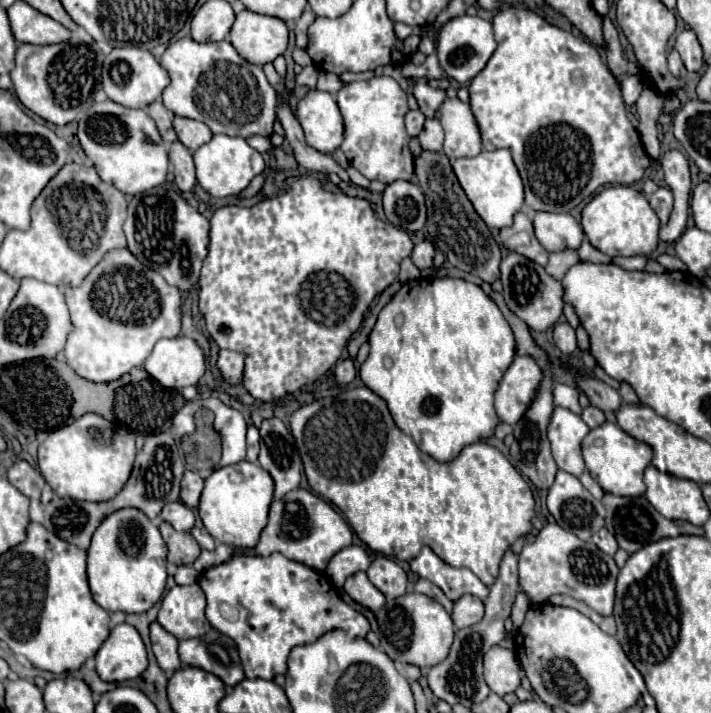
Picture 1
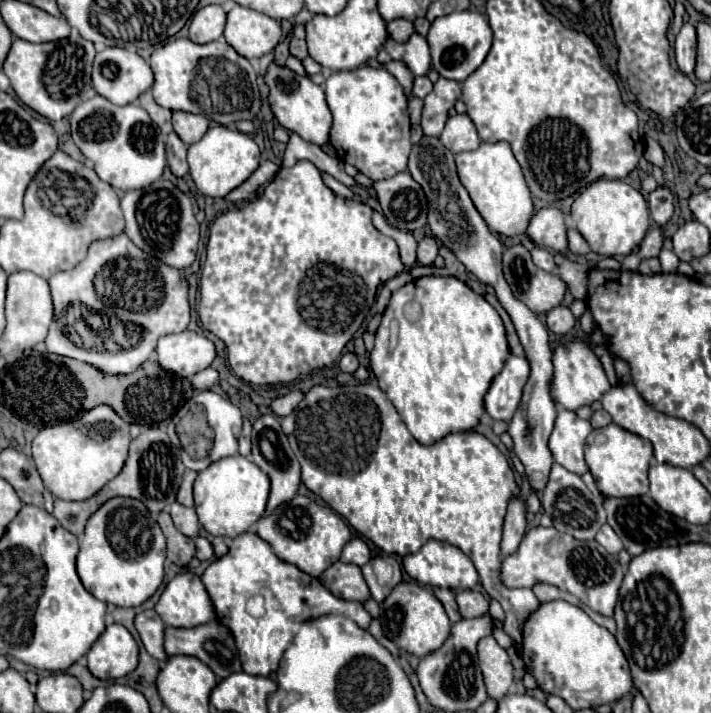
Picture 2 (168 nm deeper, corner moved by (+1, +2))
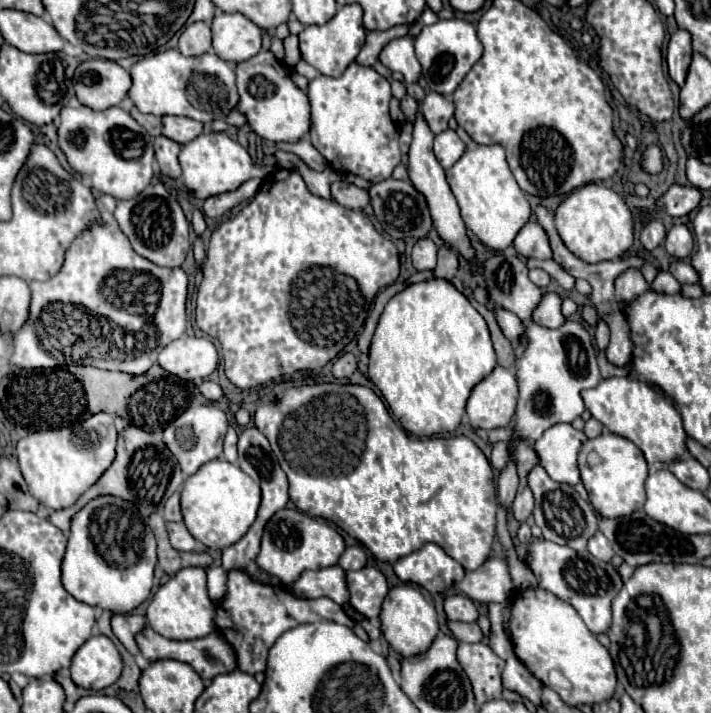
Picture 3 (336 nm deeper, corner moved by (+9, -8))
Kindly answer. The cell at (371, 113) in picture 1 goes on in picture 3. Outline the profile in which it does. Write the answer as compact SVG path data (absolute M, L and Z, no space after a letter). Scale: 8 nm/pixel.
M351 64L343 76L329 78L317 76L309 82L307 90L311 102L311 144L321 152L329 166L341 174L351 172L375 184L391 178L395 166L401 162L399 126L389 116L391 86L387 78L365 68Z

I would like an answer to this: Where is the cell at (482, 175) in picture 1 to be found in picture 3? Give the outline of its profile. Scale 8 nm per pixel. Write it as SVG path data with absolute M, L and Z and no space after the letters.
M477 146L473 150L467 150L447 170L447 182L459 202L467 228L473 230L477 238L493 250L501 252L509 248L531 216L529 202L523 190L519 190L519 184L507 166L505 150L501 146Z

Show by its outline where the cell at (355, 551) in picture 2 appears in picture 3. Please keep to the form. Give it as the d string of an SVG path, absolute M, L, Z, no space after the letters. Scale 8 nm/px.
M349 546L341 554L341 558L339 558L339 566L345 572L349 572L349 570L361 570L365 566L365 560L367 560L367 556L365 556L365 550L361 546Z

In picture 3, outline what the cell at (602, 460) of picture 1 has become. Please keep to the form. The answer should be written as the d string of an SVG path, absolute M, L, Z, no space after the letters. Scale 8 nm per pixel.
M603 432L601 436L587 440L579 452L579 470L581 482L589 492L589 500L601 516L617 518L643 508L643 482L647 478L647 462L643 458L643 452L631 440L611 432Z

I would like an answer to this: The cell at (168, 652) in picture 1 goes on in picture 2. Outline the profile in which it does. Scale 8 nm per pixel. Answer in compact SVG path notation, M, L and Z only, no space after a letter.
M143 610L135 616L135 628L141 636L141 642L145 646L145 650L157 658L157 660L167 660L167 654L163 650L163 632L165 632L165 624L163 620L157 616L155 610Z

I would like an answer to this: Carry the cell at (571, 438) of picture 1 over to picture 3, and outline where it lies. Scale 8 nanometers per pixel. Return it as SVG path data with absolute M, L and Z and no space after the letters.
M555 424L543 432L535 442L535 450L541 458L541 466L553 480L571 486L579 482L577 452L585 440L587 436L571 424Z

